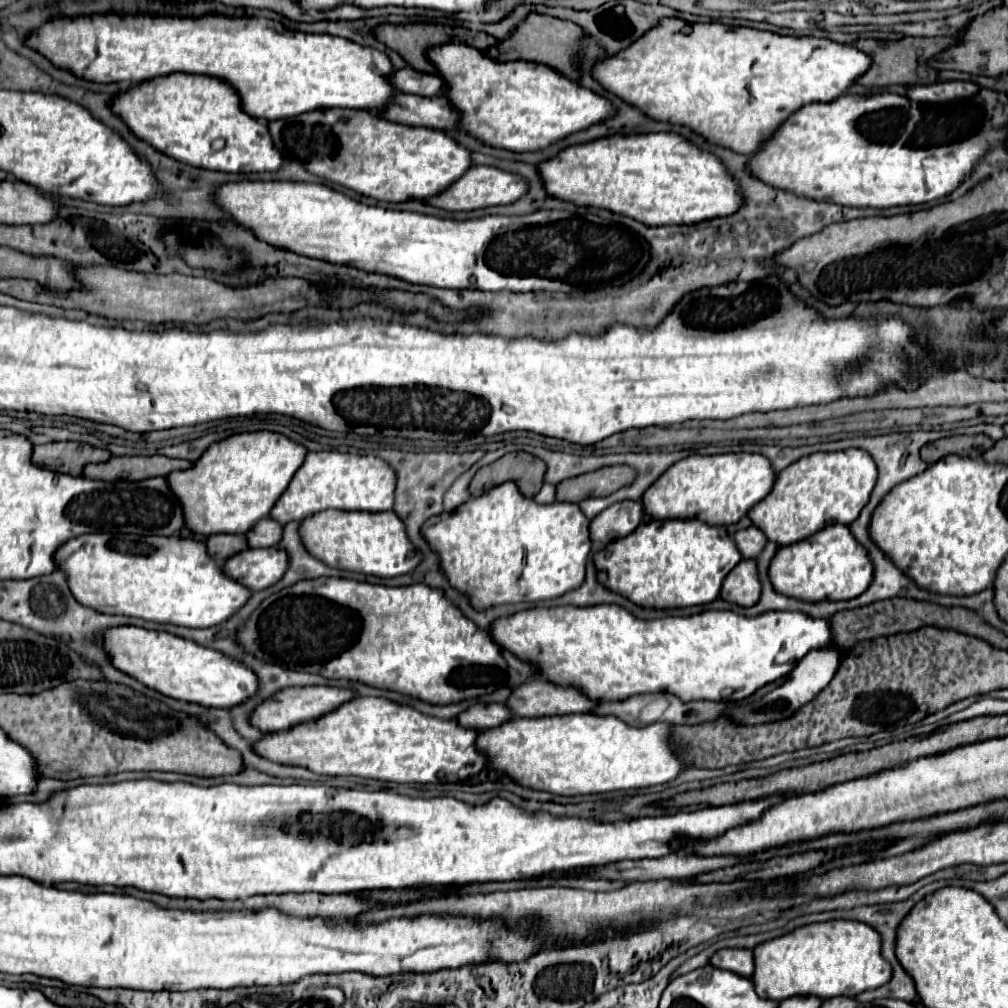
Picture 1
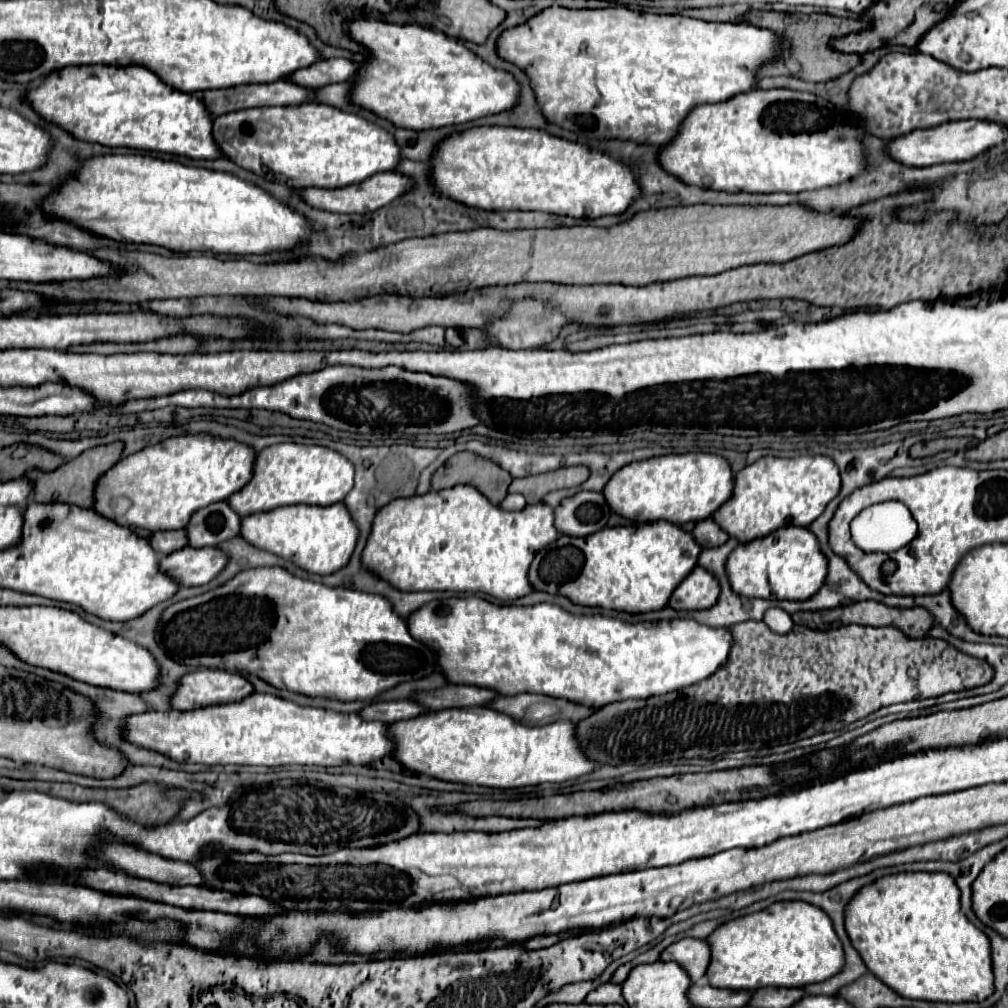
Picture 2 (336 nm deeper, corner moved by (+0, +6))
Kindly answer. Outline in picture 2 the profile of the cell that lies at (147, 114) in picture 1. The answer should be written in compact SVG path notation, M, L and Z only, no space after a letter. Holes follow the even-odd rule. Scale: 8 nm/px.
M66 66L46 76L40 86L30 88L24 100L46 122L62 126L84 142L164 152L192 160L222 156L212 140L212 118L202 108L198 94L180 92L142 66Z

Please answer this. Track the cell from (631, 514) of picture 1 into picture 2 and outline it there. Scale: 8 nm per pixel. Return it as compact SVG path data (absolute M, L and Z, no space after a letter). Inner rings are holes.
M576 492L554 508L554 526L566 536L588 536L606 528L610 514L602 492Z

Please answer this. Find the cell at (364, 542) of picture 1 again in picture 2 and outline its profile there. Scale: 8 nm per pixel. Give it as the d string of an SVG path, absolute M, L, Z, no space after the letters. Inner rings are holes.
M338 502L332 506L278 506L268 512L242 518L240 536L266 552L290 560L310 574L332 574L346 566L354 544L358 540L358 530L346 508Z

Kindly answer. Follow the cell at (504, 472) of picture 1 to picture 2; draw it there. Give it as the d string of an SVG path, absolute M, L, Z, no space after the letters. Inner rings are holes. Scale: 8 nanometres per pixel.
M458 452L432 474L430 488L442 490L452 484L470 484L492 504L500 504L500 500L508 494L510 482L512 476L494 462L470 452Z

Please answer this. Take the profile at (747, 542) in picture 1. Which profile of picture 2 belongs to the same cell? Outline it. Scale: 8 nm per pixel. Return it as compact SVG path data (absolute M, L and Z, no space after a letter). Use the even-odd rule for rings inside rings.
M712 518L700 520L696 522L694 530L692 530L694 540L702 546L702 548L710 548L710 546L720 546L728 540L728 534L724 530L720 530L720 526L716 522L712 522Z

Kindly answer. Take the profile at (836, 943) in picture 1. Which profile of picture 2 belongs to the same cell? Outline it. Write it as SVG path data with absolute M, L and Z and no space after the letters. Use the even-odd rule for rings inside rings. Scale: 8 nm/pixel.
M774 902L766 910L720 924L708 938L710 964L706 976L714 988L756 990L764 986L802 988L842 970L842 944L830 918L806 902Z

